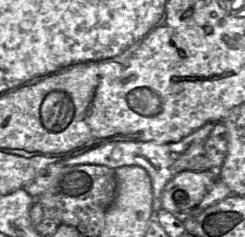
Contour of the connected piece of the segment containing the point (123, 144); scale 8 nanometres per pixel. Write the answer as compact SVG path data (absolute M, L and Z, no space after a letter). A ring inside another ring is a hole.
M209 122L195 130L182 140L175 143L157 143L157 142L142 142L142 141L116 141L106 145L96 145L84 153L61 160L55 163L61 163L62 166L73 166L77 164L96 164L105 165L112 169L117 169L122 166L137 165L144 168L150 178L153 196L161 204L162 192L165 185L179 172L186 169L188 162L199 155L204 155L204 145L215 122Z

